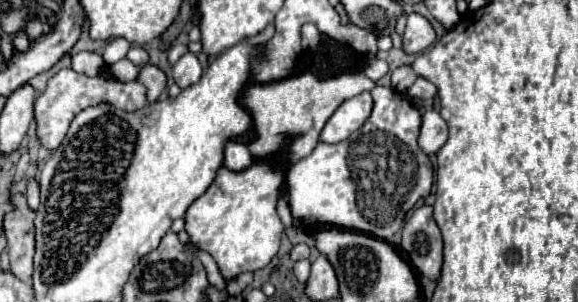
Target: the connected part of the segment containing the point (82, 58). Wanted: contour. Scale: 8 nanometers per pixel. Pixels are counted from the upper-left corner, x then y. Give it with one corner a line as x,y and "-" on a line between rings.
79,52
73,56
73,70
83,72
87,76
97,76
101,72
101,68
105,66
103,58
95,52

